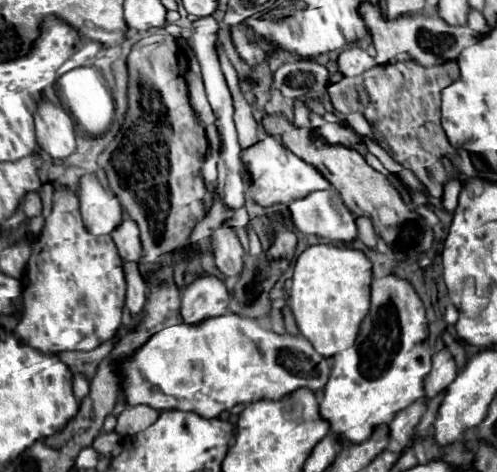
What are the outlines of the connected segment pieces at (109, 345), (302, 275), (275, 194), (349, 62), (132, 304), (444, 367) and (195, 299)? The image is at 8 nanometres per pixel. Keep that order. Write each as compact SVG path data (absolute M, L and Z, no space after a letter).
M117 337L113 341L103 343L101 347L93 349L93 351L85 351L85 353L83 351L65 351L59 357L61 357L63 363L69 365L69 369L73 373L83 373L87 379L91 379L97 371L97 365L113 351L115 343L117 343Z
M313 245L297 257L291 283L291 311L301 335L311 341L319 355L333 357L353 347L361 321L369 313L371 281L369 259L345 245Z
M267 135L265 139L257 141L253 147L243 149L241 161L243 161L245 173L249 175L247 179L249 193L253 195L253 201L261 207L271 207L277 203L289 205L317 189L329 189L327 179L315 167L307 165L303 159L299 159L295 153L283 147L283 143L275 135Z
M357 45L341 51L337 63L339 63L339 69L341 69L341 73L343 73L345 77L361 75L361 73L365 73L367 69L371 69L371 67L377 65L375 59L369 57L367 51L361 49L361 47L357 47Z
M125 263L123 269L127 277L127 307L131 311L131 317L137 319L145 305L145 283L141 279L137 263Z
M439 351L433 355L433 369L425 377L425 401L431 401L437 397L447 385L455 379L457 365L449 351Z
M205 275L187 285L181 299L181 317L187 325L197 325L211 317L227 313L229 293L221 279Z

